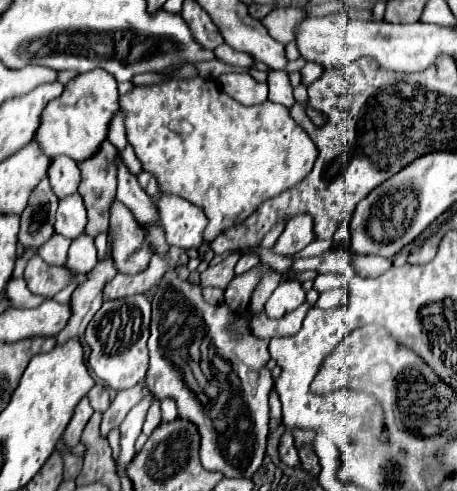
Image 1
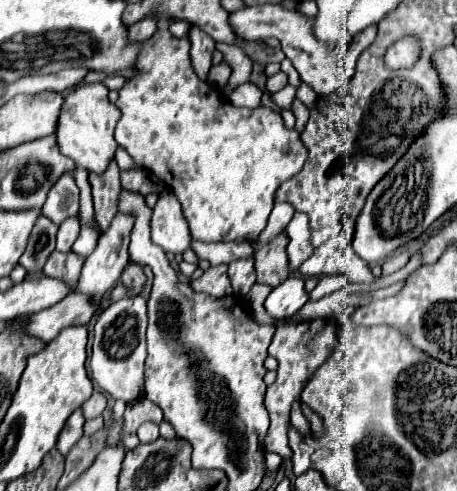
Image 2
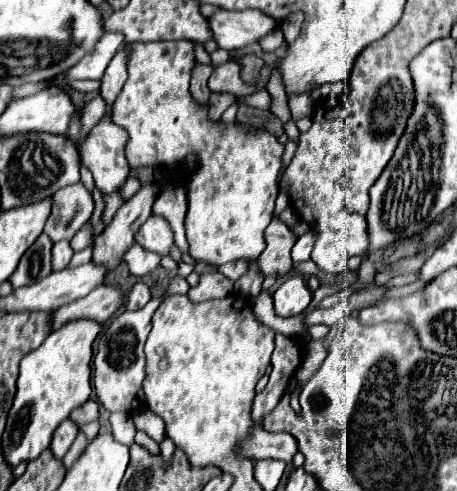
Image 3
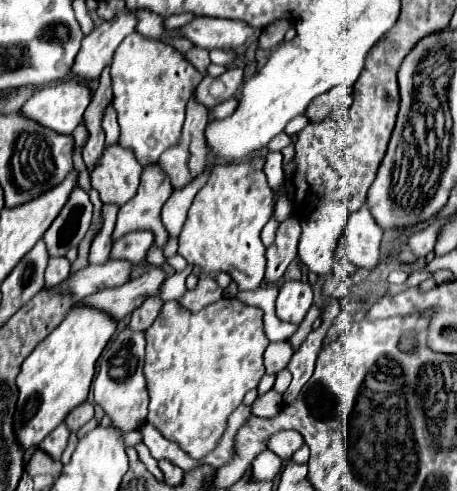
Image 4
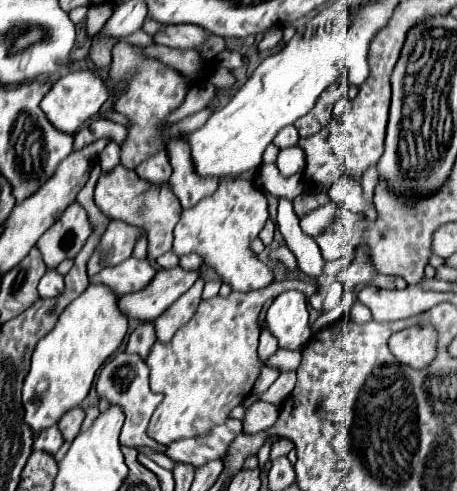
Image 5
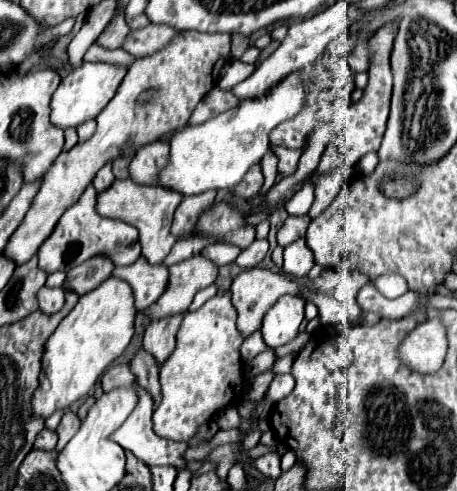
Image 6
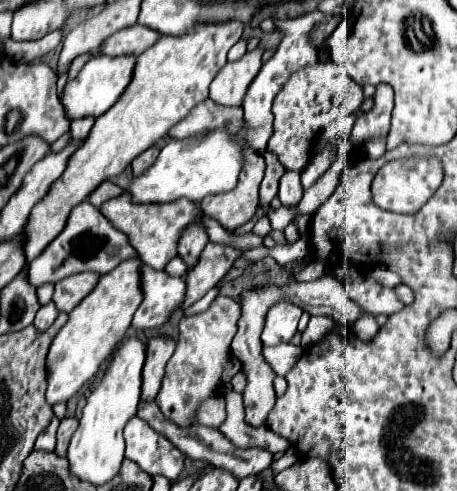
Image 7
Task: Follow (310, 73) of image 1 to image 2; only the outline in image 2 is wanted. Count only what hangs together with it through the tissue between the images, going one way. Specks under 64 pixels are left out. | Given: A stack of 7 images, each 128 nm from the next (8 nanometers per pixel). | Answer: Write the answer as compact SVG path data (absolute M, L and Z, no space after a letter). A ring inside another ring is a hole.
M302 84L300 88L298 88L298 92L296 92L296 98L308 108L308 110L312 110L312 106L314 106L314 102L318 100L318 96L312 92L312 88L308 88L306 84Z

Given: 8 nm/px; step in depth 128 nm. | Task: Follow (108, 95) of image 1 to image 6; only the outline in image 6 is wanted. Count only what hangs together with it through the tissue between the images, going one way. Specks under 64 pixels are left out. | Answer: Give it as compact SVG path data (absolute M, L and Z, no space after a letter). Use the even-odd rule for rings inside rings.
M128 178L128 180L116 180L112 188L108 188L108 192L102 192L98 196L96 210L104 218L116 218L134 226L140 234L142 256L150 264L162 264L162 260L168 256L168 252L174 246L170 226L180 202L182 196L178 192L164 192L164 188L156 188L156 186L140 186Z

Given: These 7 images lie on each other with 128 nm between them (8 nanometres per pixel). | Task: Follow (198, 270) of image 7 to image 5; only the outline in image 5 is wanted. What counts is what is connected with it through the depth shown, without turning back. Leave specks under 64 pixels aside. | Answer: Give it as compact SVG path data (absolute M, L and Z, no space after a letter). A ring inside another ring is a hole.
M174 266L170 270L160 270L156 280L148 284L144 292L132 292L120 296L120 308L128 318L156 320L168 306L172 306L192 284L200 278L198 270L184 270Z

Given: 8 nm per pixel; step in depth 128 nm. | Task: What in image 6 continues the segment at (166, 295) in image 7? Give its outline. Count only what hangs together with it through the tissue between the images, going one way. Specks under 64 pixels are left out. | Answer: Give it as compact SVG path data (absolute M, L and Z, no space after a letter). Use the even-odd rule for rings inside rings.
M140 256L134 264L124 268L114 268L112 272L116 278L126 280L136 296L136 310L144 312L150 308L166 290L168 286L168 268L166 266L152 266L144 256Z

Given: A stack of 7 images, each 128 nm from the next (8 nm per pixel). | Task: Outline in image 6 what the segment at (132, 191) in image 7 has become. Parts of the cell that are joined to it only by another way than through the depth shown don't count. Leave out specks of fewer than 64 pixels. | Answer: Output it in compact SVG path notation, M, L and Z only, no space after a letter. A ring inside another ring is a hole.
M308 68L280 82L262 100L242 100L240 108L234 108L232 112L224 112L200 126L178 130L170 140L168 164L164 170L158 172L156 184L184 196L202 194L206 190L228 190L240 184L248 168L260 162L262 156L268 152L270 130L290 116L296 116L296 112L300 110L300 104L304 102L304 92L308 92L302 80L304 72L308 72Z

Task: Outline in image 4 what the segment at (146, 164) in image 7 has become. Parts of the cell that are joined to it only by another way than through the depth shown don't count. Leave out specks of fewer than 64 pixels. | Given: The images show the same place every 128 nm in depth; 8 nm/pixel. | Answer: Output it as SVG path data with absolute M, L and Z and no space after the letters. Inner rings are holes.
M158 164L144 166L140 176L140 188L136 196L118 210L118 222L114 228L114 240L116 236L124 236L124 232L132 230L150 230L155 236L155 244L164 246L164 236L168 236L166 228L160 220L160 210L164 202L172 194L172 184L168 176L164 176L164 170Z

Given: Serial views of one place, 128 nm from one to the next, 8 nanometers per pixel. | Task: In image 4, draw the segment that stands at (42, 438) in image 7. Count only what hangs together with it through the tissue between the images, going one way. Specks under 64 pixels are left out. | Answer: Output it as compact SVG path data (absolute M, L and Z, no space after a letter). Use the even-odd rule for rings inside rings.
M60 424L52 434L48 434L48 436L46 436L46 440L42 440L42 442L40 442L40 448L42 448L44 452L48 452L52 458L60 460L60 456L62 456L62 452L64 452L64 448L66 448L68 436L70 436L68 428L66 428L64 424Z

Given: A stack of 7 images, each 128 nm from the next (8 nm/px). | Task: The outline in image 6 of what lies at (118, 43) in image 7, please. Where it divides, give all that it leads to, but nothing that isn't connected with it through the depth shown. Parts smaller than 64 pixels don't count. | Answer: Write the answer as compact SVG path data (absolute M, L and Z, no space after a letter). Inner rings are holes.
M148 24L140 30L130 30L126 36L122 50L128 52L134 58L150 56L152 52L158 52L162 46L166 46L178 32L174 28L164 28L160 24Z

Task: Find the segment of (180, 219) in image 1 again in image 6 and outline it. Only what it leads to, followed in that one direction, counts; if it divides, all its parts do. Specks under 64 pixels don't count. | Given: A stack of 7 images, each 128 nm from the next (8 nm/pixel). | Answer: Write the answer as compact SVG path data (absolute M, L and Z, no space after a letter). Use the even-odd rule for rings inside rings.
M96 256L96 260L88 260L88 264L80 264L72 268L72 272L66 274L62 288L78 296L84 296L86 292L94 290L102 280L106 280L110 276L110 270L112 270L112 262L104 260L104 256Z

